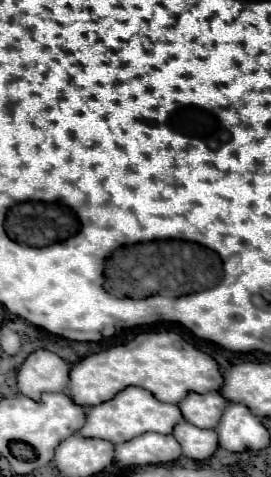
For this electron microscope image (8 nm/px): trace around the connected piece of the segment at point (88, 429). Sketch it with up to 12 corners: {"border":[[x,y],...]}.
{"border":[[129,386],[87,410],[85,438],[113,444],[171,434],[175,404]]}

